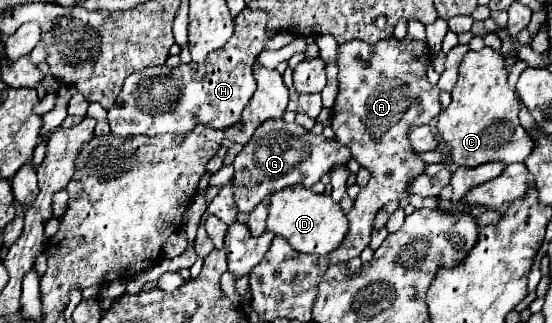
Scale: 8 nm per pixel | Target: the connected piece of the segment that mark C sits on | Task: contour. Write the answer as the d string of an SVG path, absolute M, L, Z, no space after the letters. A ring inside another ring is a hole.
M491 48L481 52L469 50L459 66L459 78L453 88L453 102L437 118L441 148L457 166L475 168L487 162L523 162L535 142L519 124L519 104L515 92L507 84L503 56Z

